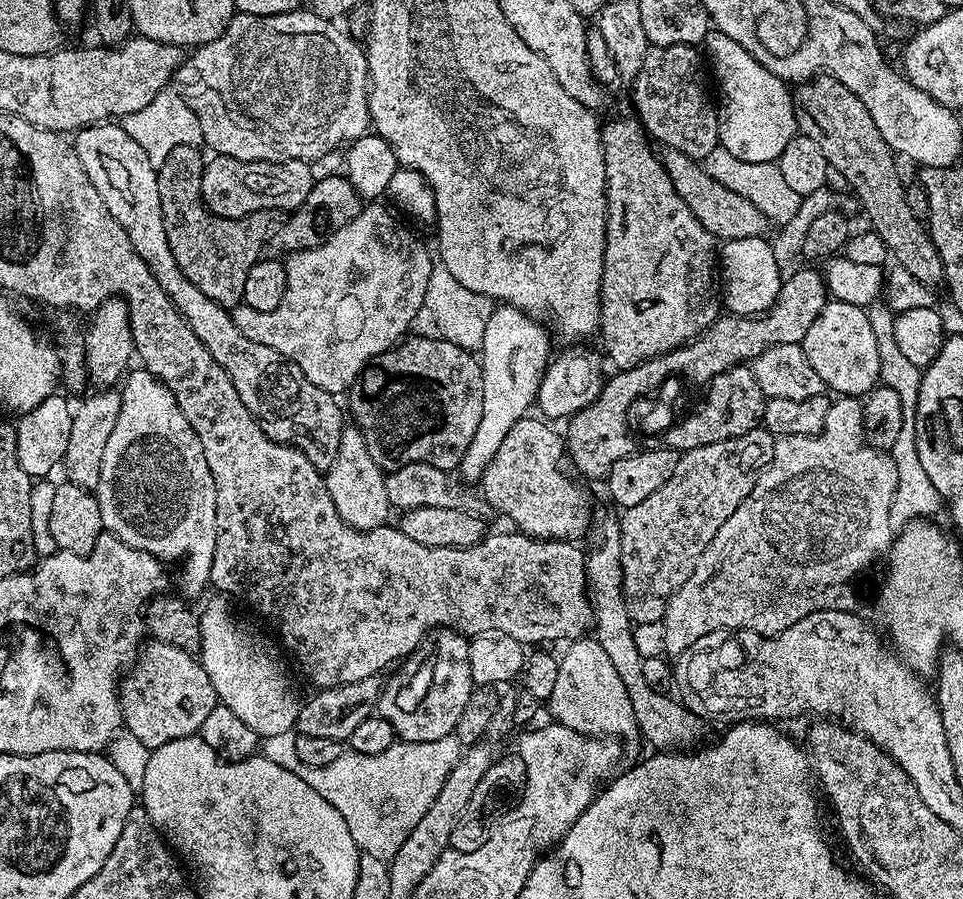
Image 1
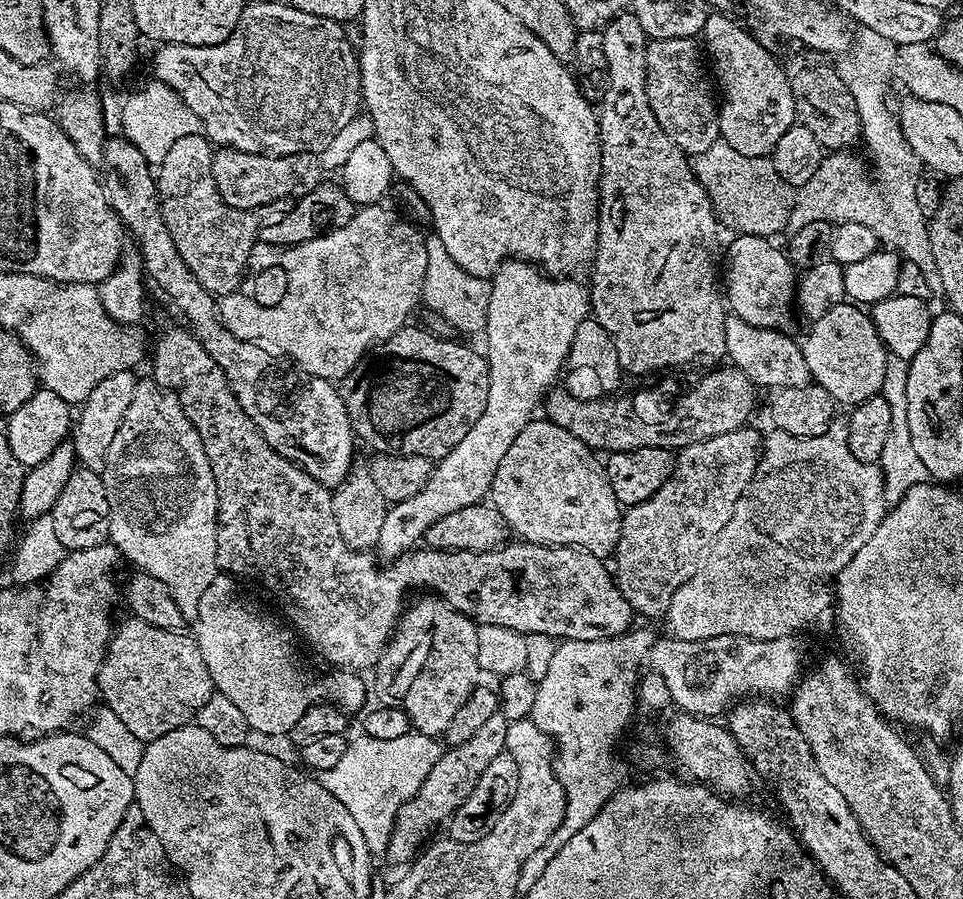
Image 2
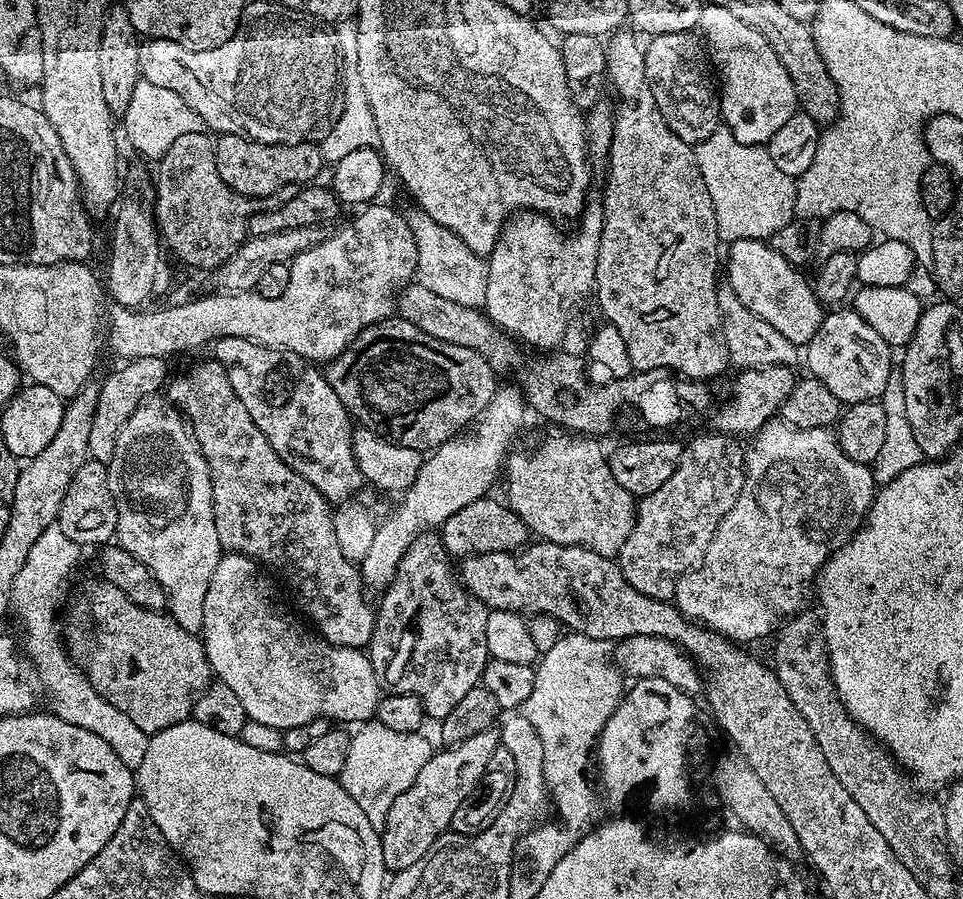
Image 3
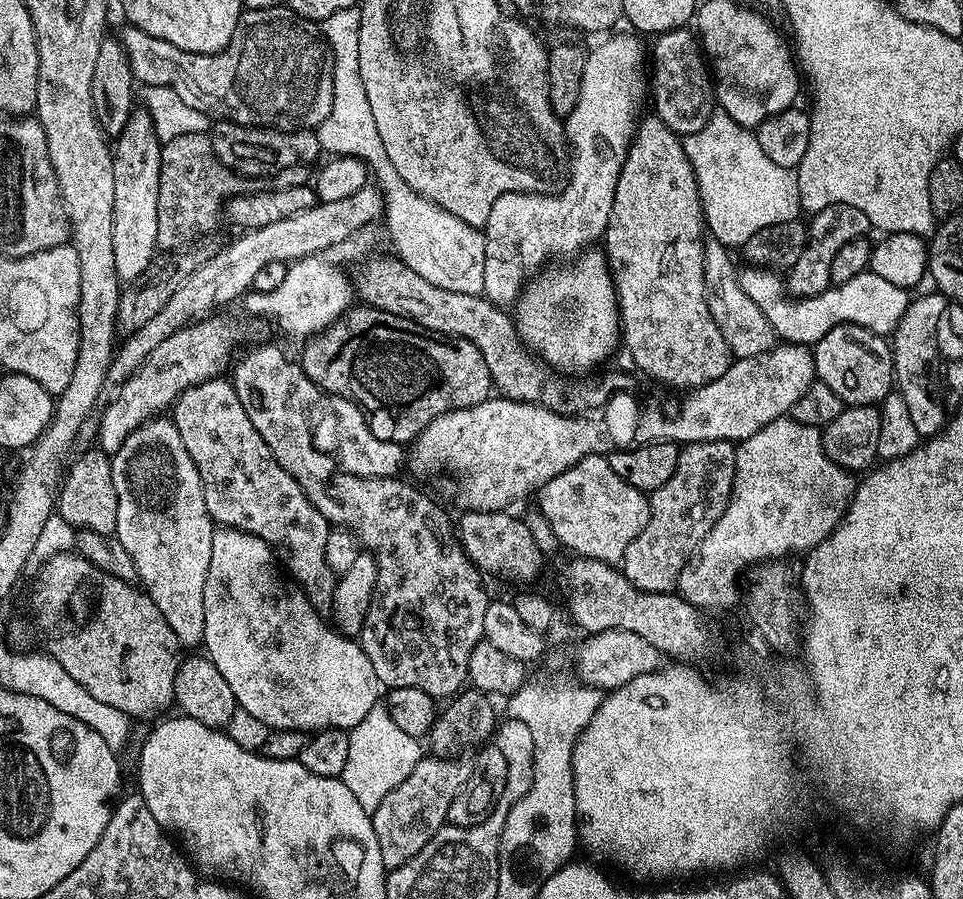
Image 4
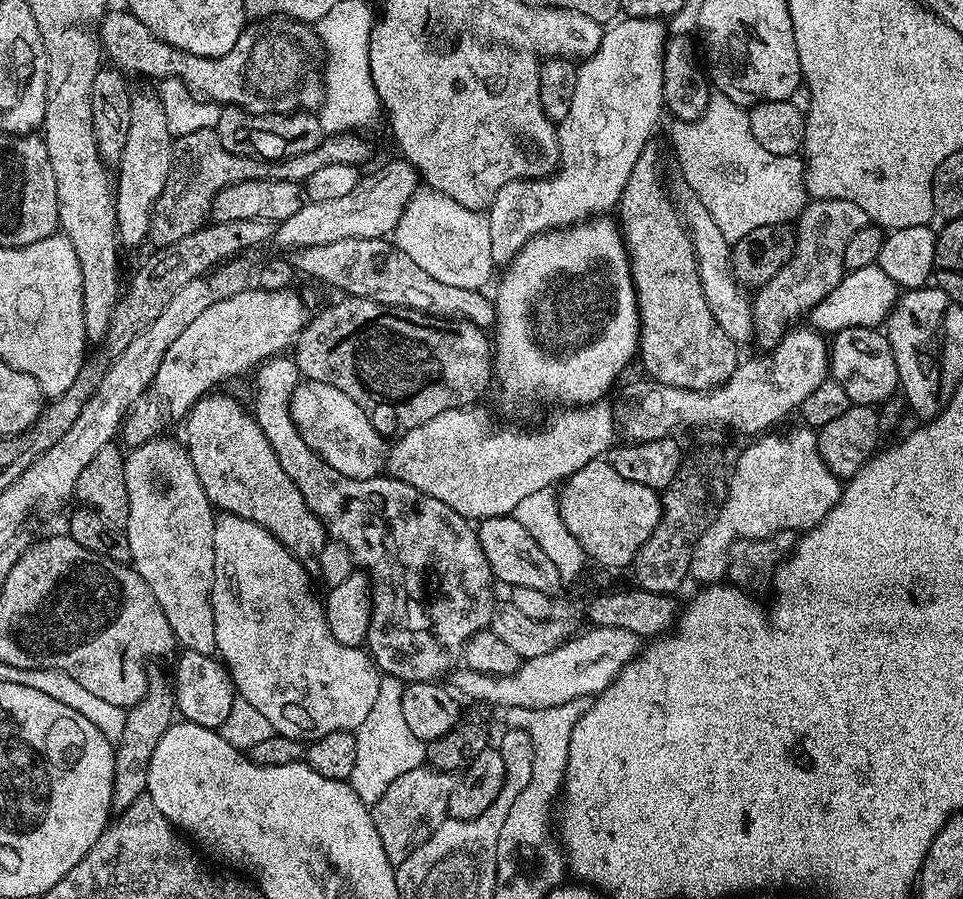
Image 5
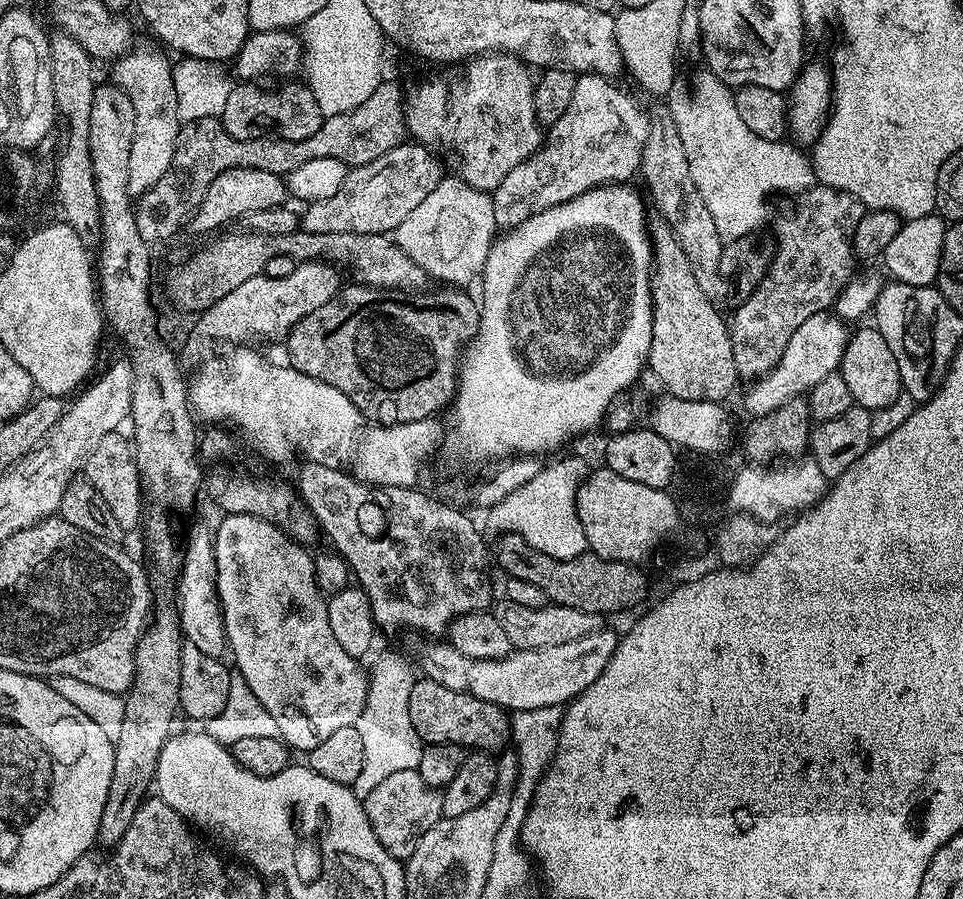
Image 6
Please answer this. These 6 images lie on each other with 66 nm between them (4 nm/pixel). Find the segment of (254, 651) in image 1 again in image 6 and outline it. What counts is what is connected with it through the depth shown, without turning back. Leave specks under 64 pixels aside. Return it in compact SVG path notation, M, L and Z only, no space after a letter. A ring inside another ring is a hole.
M227 513L223 517L217 528L214 528L214 543L216 546L216 593L220 599L220 609L224 619L224 629L228 639L228 652L236 659L235 669L240 671L246 680L246 685L253 690L255 698L262 702L262 706L270 712L271 718L277 722L279 737L288 745L289 749L296 748L301 754L307 754L314 750L314 746L319 746L325 738L330 738L342 726L353 726L356 719L362 714L362 710L368 701L368 677L369 673L363 668L361 661L355 656L346 654L342 650L342 645L338 643L338 638L334 638L334 630L330 630L330 618L328 617L328 602L325 593L320 591L318 582L314 578L314 556L305 545L299 540L293 540L283 528L272 524L268 520L263 520L250 514Z

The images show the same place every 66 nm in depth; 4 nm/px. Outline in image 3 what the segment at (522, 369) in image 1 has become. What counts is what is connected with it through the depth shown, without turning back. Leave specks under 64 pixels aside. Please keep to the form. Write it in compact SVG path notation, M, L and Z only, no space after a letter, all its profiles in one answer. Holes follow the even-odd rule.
M595 198L585 203L578 217L580 232L572 232L569 236L559 232L557 221L543 212L525 210L515 213L501 227L494 250L486 257L488 277L482 308L488 319L529 349L559 349L568 332L576 303L587 292L589 295L596 283L603 221L603 203ZM497 387L488 409L479 421L480 426L473 427L466 434L469 436L447 440L433 451L418 470L418 478L414 478L412 485L399 497L400 505L385 520L381 519L377 523L374 542L369 546L366 558L358 562L365 589L372 591L373 588L376 594L383 593L396 573L398 562L419 536L429 530L439 529L446 518L450 518L450 514L458 514L462 506L470 506L470 502L485 499L491 493L488 491L501 473L502 463L509 451L508 443L519 430L526 413L523 395L515 387L512 388Z

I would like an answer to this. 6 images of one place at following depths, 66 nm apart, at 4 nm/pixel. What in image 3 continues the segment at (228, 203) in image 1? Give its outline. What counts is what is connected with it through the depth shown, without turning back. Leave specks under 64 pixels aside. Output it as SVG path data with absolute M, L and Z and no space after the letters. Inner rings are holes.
M217 135L214 140L216 165L222 182L239 196L253 198L269 198L279 188L287 184L292 186L308 186L320 171L326 168L320 145L316 142L302 144L255 144L245 136Z

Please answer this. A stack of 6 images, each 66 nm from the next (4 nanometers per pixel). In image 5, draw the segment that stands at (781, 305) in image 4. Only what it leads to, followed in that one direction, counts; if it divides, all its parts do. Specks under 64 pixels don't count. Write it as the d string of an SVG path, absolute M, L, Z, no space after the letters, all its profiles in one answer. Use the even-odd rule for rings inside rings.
M878 264L860 270L847 271L834 288L808 315L809 325L822 334L835 334L844 329L876 328L887 321L896 304L900 289Z

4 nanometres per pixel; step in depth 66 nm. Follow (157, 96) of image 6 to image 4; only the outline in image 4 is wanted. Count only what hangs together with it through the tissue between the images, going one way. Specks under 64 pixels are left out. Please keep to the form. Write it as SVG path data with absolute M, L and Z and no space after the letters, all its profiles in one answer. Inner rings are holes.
M133 111L122 134L115 141L114 155L114 270L122 282L139 281L153 267L158 256L158 190L163 164L162 141L147 111Z

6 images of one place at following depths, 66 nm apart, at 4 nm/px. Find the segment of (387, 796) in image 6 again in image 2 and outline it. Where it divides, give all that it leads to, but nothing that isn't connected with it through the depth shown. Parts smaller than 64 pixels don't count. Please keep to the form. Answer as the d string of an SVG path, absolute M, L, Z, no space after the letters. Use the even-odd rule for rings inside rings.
M500 710L490 714L485 724L466 742L451 745L445 749L438 762L434 762L434 770L426 774L426 780L414 794L396 812L394 830L390 834L386 859L392 864L404 864L416 859L418 853L425 847L426 841L433 835L432 828L445 823L452 816L453 810L459 806L467 795L468 787L475 784L482 771L490 766L490 761L500 752L505 751L506 730L508 721ZM429 835L429 836L428 836ZM428 836L428 837L427 837ZM425 839L425 840L424 840Z

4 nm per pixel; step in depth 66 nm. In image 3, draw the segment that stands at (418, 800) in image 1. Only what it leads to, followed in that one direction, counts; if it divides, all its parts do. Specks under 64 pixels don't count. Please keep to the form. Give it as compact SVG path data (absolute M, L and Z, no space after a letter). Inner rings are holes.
M377 722L361 723L351 737L350 754L346 754L346 764L338 779L346 794L358 802L359 809L366 814L373 828L379 830L384 827L384 819L394 798L398 798L402 790L410 790L414 778L418 778L418 770L422 770L432 756L434 745L424 734L395 733Z

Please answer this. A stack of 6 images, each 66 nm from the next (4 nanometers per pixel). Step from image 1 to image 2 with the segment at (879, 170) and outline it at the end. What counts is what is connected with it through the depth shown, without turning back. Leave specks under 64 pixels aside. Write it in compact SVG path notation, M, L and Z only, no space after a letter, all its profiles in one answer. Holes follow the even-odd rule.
M804 55L808 56L792 56L789 58L788 64L783 65L784 77L788 80L790 94L794 98L798 123L806 126L806 130L810 130L810 134L814 134L814 138L818 138L821 149L848 150L853 147L851 144L859 145L862 140L860 135L860 115L850 90L844 85L844 79L840 77L839 71L833 65L831 68L830 65L823 64L820 61L823 59L817 58L815 55Z

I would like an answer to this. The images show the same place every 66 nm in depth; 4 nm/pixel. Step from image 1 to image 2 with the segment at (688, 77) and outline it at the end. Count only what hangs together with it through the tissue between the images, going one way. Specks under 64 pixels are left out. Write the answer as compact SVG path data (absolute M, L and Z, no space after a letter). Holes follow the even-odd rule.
M686 38L649 40L648 49L644 51L644 85L650 110L661 131L692 158L710 150L710 146L720 140L718 100L714 95L713 85L712 88L708 85L709 73L706 71L701 49L698 44L696 49L696 44L695 39Z

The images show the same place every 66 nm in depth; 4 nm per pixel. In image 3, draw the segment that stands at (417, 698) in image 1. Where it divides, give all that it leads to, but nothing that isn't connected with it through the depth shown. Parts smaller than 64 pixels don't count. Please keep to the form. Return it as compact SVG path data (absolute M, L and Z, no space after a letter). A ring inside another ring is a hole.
M422 534L409 546L408 552L396 566L396 573L392 581L384 589L379 600L380 604L378 603L376 608L374 630L366 651L370 662L374 666L374 674L378 678L381 689L387 690L394 695L414 695L420 700L421 706L424 708L425 717L432 718L433 716L433 721L436 722L444 720L446 714L450 714L450 710L454 710L454 706L458 706L458 701L465 694L470 694L470 690L474 690L481 683L484 665L490 660L488 647L486 646L486 618L488 617L489 609L485 608L480 601L475 600L468 589L458 582L453 561L450 559L447 550L444 549L444 544L440 541L439 535L436 534Z

